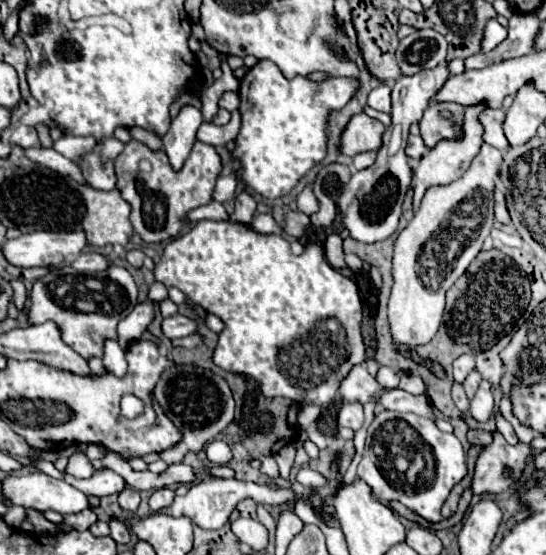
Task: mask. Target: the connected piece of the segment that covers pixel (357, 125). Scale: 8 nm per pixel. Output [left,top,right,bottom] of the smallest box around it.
[341,113,385,155]

